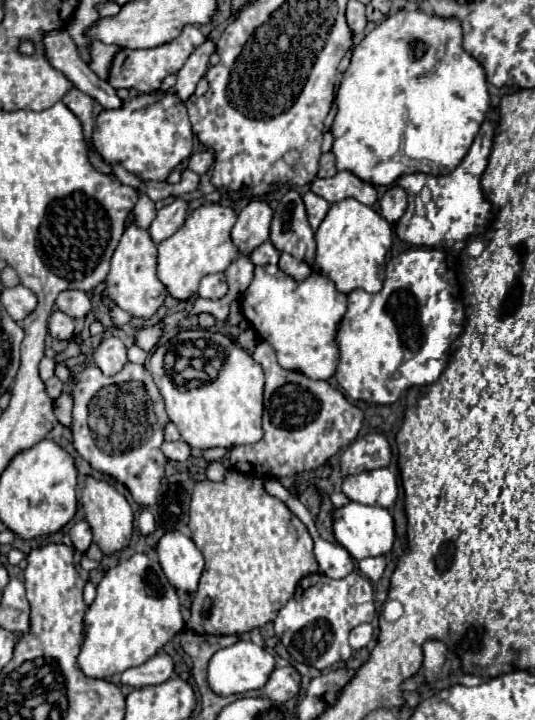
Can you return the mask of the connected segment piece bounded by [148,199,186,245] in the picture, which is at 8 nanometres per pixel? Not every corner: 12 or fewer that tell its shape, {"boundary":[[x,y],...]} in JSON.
{"boundary":[[186,201],[162,207],[148,227],[158,245],[186,219]]}

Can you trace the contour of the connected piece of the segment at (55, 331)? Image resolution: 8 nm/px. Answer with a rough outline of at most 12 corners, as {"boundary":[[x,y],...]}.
{"boundary":[[54,311],[48,321],[52,339],[74,337],[74,321]]}

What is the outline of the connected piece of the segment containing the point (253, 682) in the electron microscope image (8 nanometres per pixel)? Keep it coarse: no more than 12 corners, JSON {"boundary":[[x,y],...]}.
{"boundary":[[252,641],[220,649],[208,663],[218,695],[260,689],[274,657]]}

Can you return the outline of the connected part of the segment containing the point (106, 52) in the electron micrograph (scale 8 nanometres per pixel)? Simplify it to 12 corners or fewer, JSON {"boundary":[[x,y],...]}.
{"boundary":[[92,45],[90,69],[108,79],[112,61],[120,47]]}

